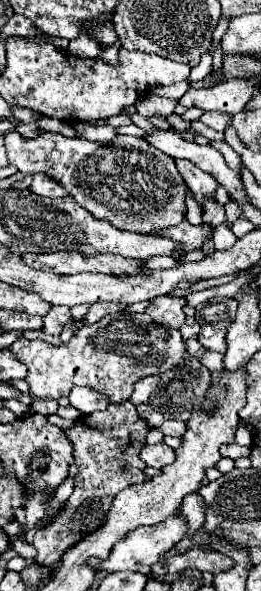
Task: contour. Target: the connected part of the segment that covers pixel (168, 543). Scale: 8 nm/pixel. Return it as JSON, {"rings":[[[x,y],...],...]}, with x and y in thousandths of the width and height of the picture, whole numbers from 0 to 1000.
{"rings":[[[682,865],[667,871],[651,871],[636,882],[605,885],[605,888],[575,888],[575,892],[529,892],[513,898],[490,902],[483,912],[452,915],[437,922],[437,929],[421,932],[421,939],[391,949],[345,949],[345,956],[375,959],[375,966],[406,966],[406,970],[444,970],[444,966],[536,966],[552,973],[575,970],[582,956],[605,953],[613,939],[628,932],[644,932],[651,926],[667,926],[697,909],[713,905],[713,882],[697,875],[682,875]]]}

